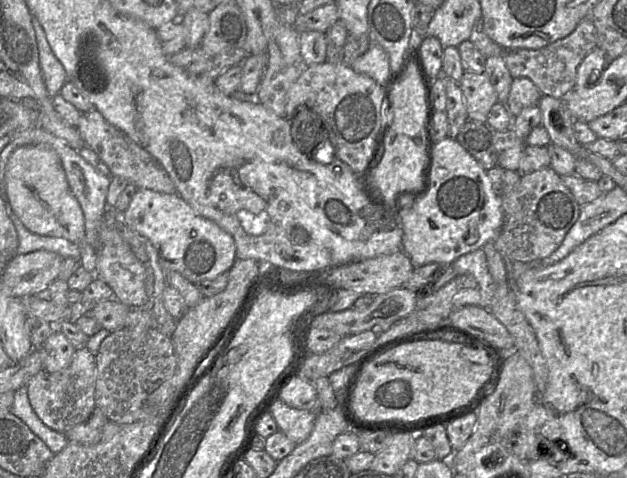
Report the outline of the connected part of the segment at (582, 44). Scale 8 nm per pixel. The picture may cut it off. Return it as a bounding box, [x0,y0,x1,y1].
[504,17,596,99]

